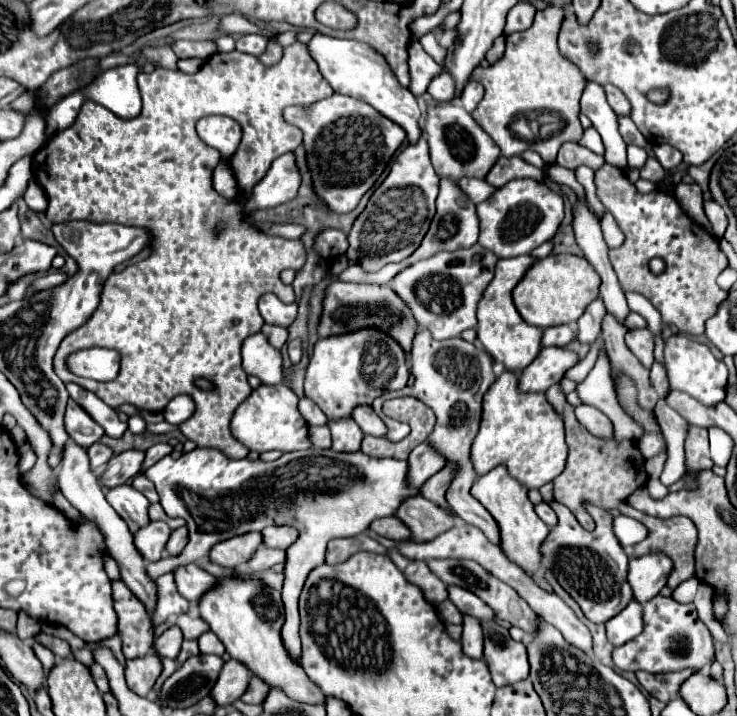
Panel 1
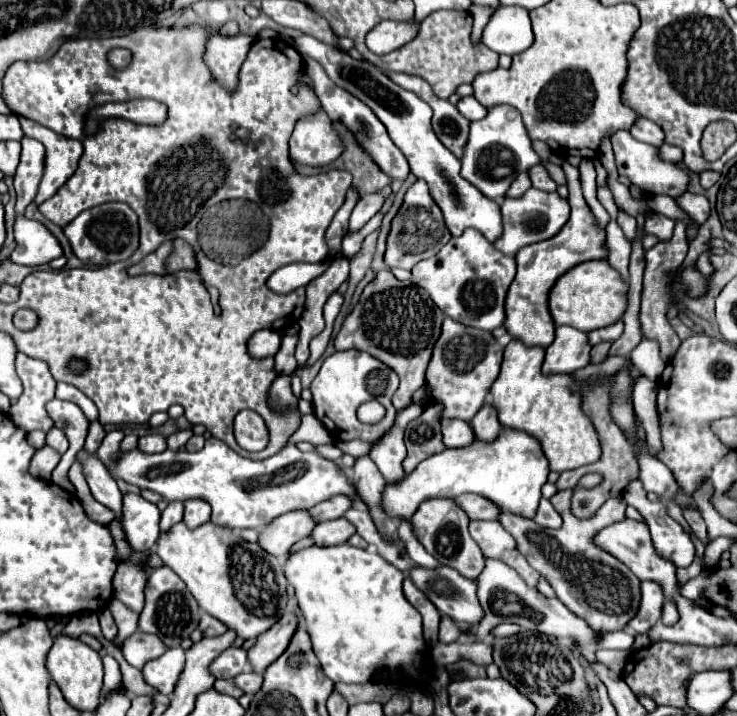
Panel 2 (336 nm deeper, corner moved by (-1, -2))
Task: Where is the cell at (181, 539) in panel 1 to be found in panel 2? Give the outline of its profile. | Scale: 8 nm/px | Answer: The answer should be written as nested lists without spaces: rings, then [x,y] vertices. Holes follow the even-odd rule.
[[[201,499],[185,501],[183,523],[187,523],[187,527],[201,527],[203,523],[209,523],[209,515],[211,515],[209,503],[205,503]]]

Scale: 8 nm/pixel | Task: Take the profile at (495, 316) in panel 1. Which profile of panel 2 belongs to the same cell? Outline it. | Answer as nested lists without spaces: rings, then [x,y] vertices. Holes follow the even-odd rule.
[[[563,163],[563,171],[567,177],[567,187],[569,187],[569,205],[571,205],[571,217],[565,223],[563,231],[555,235],[555,239],[539,241],[535,245],[523,247],[517,259],[517,275],[513,283],[509,285],[507,299],[505,299],[505,323],[503,327],[507,333],[521,341],[527,347],[547,347],[553,343],[553,333],[555,325],[547,307],[547,295],[557,277],[561,277],[567,269],[575,267],[577,263],[591,261],[591,259],[603,259],[607,257],[607,247],[605,247],[605,233],[597,227],[595,217],[591,209],[587,207],[581,191],[581,181],[579,181],[579,169],[571,167],[569,163]]]

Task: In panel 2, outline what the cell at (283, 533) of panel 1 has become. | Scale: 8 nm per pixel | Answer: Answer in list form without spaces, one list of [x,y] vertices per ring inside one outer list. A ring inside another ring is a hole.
[[[335,495],[331,497],[329,501],[323,501],[315,507],[309,509],[309,515],[317,521],[317,523],[323,523],[323,521],[331,521],[331,519],[339,519],[349,507],[351,507],[351,499],[349,497],[343,497],[343,495]]]

